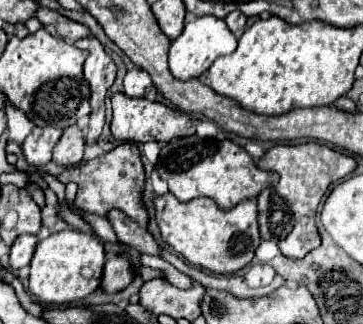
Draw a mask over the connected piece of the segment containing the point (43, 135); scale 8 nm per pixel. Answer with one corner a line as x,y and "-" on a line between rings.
46,126
46,128
34,128
28,138
22,142
22,152
26,156
26,160
32,166
44,166
52,160
52,148
56,146
56,142
60,140
62,130
54,128
54,126

